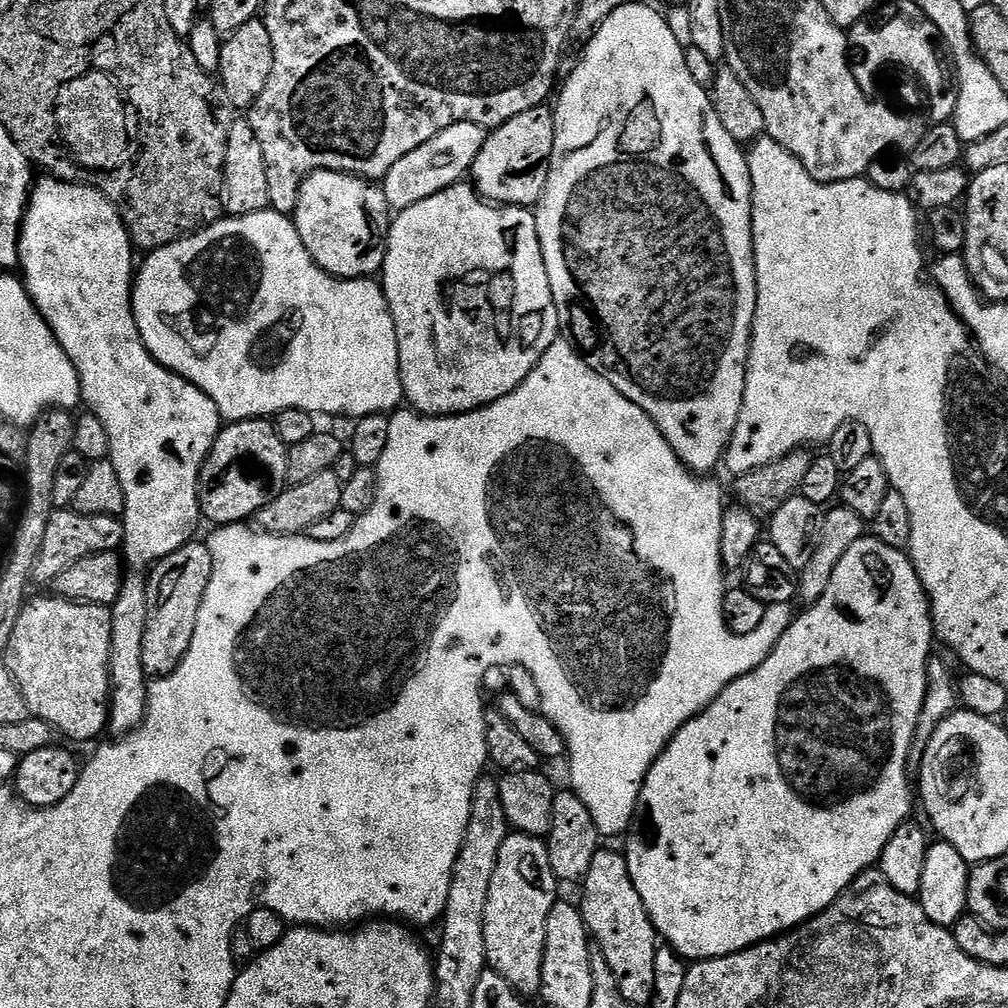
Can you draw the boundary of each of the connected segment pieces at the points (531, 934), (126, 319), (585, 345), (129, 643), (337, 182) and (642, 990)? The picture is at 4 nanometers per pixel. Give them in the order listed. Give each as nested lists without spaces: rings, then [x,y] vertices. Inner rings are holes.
[[[513,831],[498,850],[498,866],[494,866],[494,878],[490,878],[484,933],[488,968],[502,974],[525,998],[535,997],[542,986],[546,918],[558,899],[556,887],[558,881],[550,866],[547,843],[539,836]]]
[[[44,174],[35,181],[30,193],[30,201],[24,214],[24,222],[21,225],[20,262],[19,267],[24,268],[22,279],[24,287],[36,303],[36,308],[42,314],[44,321],[52,327],[62,350],[76,363],[76,372],[80,376],[80,395],[87,411],[92,412],[98,418],[102,418],[102,426],[106,426],[106,434],[110,434],[110,459],[114,470],[118,470],[118,478],[122,481],[122,488],[126,490],[126,506],[124,507],[124,547],[123,557],[129,569],[151,569],[174,554],[182,546],[193,543],[196,532],[196,523],[201,523],[200,510],[200,472],[204,469],[204,460],[210,454],[214,446],[216,436],[222,427],[220,411],[214,406],[214,402],[198,386],[190,381],[175,376],[170,369],[164,368],[150,354],[150,350],[144,344],[144,336],[138,330],[138,322],[134,318],[132,309],[132,285],[134,283],[134,264],[132,268],[132,252],[134,245],[128,228],[124,225],[124,217],[121,209],[117,208],[107,196],[101,194],[98,189],[87,184],[74,184],[70,180],[61,180],[51,174]]]
[[[629,2],[626,6],[618,6],[618,10],[614,10],[614,14],[610,14],[610,18],[606,18],[606,22],[602,22],[593,31],[587,44],[588,49],[585,50],[580,65],[569,74],[564,89],[562,89],[563,84],[559,89],[559,92],[561,91],[560,105],[555,105],[554,108],[556,113],[556,137],[554,138],[552,169],[548,175],[546,190],[534,212],[538,238],[546,262],[546,274],[550,278],[550,290],[554,294],[554,302],[561,321],[566,325],[566,328],[572,331],[572,336],[570,335],[571,343],[575,345],[580,355],[588,361],[589,366],[596,372],[600,372],[623,396],[630,398],[630,402],[634,402],[642,410],[646,410],[646,414],[656,423],[658,430],[666,438],[666,442],[670,442],[674,454],[687,468],[697,474],[712,474],[716,467],[721,467],[724,452],[728,449],[728,443],[734,434],[734,426],[738,426],[738,414],[742,414],[742,402],[746,394],[748,355],[752,349],[752,323],[756,313],[756,255],[752,245],[752,183],[750,182],[748,158],[742,145],[734,138],[730,138],[726,126],[722,126],[722,122],[718,122],[718,114],[714,114],[712,97],[706,91],[705,85],[703,88],[692,77],[692,72],[688,69],[688,56],[684,53],[687,52],[685,45],[680,44],[678,38],[674,38],[663,11],[655,12],[650,5],[636,4],[636,2]]]
[[[129,571],[118,598],[110,606],[112,614],[112,653],[110,654],[110,674],[112,675],[112,695],[108,705],[108,728],[116,731],[117,737],[135,732],[148,709],[148,685],[150,677],[142,666],[142,637],[146,634],[146,610],[148,609],[148,581],[145,573]]]
[[[318,170],[302,182],[298,194],[298,206],[294,213],[294,223],[310,258],[321,270],[341,280],[372,278],[384,267],[388,249],[388,232],[392,229],[394,213],[388,207],[386,194],[379,183],[353,176],[351,172],[331,172]]]
[[[608,846],[601,847],[600,851],[594,854],[594,862],[590,862],[590,870],[583,878],[582,887],[584,887],[584,897],[578,900],[580,913],[584,916],[595,947],[602,950],[606,963],[610,965],[610,974],[614,974],[614,982],[618,982],[618,990],[622,990],[622,998],[626,998],[626,1002],[634,1006],[651,1005],[654,994],[654,954],[658,947],[658,933],[630,878],[627,855],[623,851],[615,852]]]

